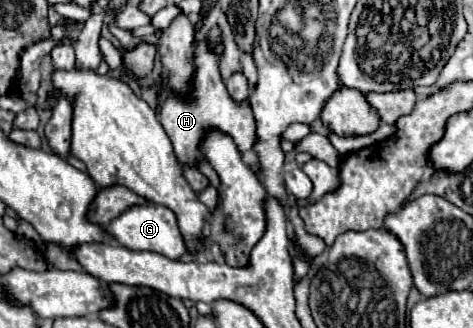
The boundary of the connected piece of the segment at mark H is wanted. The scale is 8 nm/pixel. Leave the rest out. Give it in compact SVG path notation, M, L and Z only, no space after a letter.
M201 39L197 53L195 53L195 77L193 77L193 91L189 101L177 99L177 97L169 97L167 103L163 105L161 113L159 113L159 121L165 129L165 133L169 135L173 147L175 147L175 155L183 165L191 165L191 161L195 157L201 157L199 153L199 143L203 139L203 135L207 133L207 129L215 127L219 131L225 131L227 135L231 135L239 147L239 151L247 151L253 145L255 139L255 123L253 123L253 113L249 111L247 103L233 103L233 99L229 99L229 93L225 89L225 83L221 81L221 73L219 73L219 59L217 55L213 55L213 51L209 51L205 39Z

